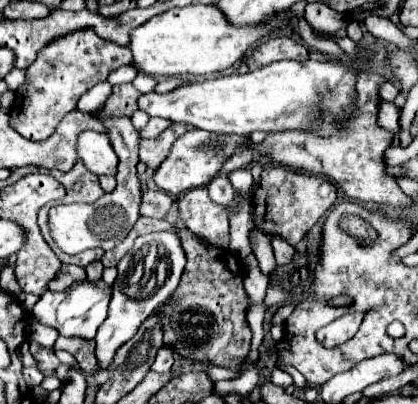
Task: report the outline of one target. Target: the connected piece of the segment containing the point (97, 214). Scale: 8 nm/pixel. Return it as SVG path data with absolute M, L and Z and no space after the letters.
M108 118L104 120L104 126L110 130L110 142L114 152L118 154L118 186L114 192L104 194L94 204L64 204L64 206L52 206L50 208L50 232L56 240L58 248L66 254L80 254L88 248L102 248L104 252L114 250L132 230L136 220L140 218L140 204L142 204L142 192L140 182L136 176L136 164L138 164L138 132L132 126L130 118Z

